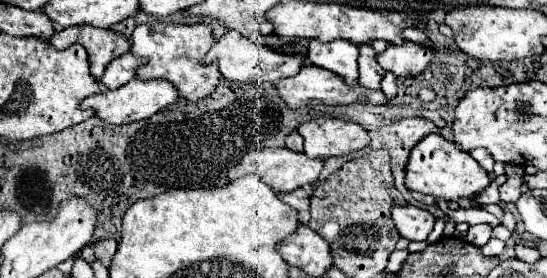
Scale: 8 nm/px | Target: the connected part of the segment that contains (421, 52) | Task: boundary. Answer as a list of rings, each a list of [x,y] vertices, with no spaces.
[[[403,41],[401,45],[389,45],[383,53],[377,55],[377,61],[385,71],[391,71],[397,77],[415,77],[421,71],[425,71],[433,57],[433,49],[423,47],[419,43]]]

